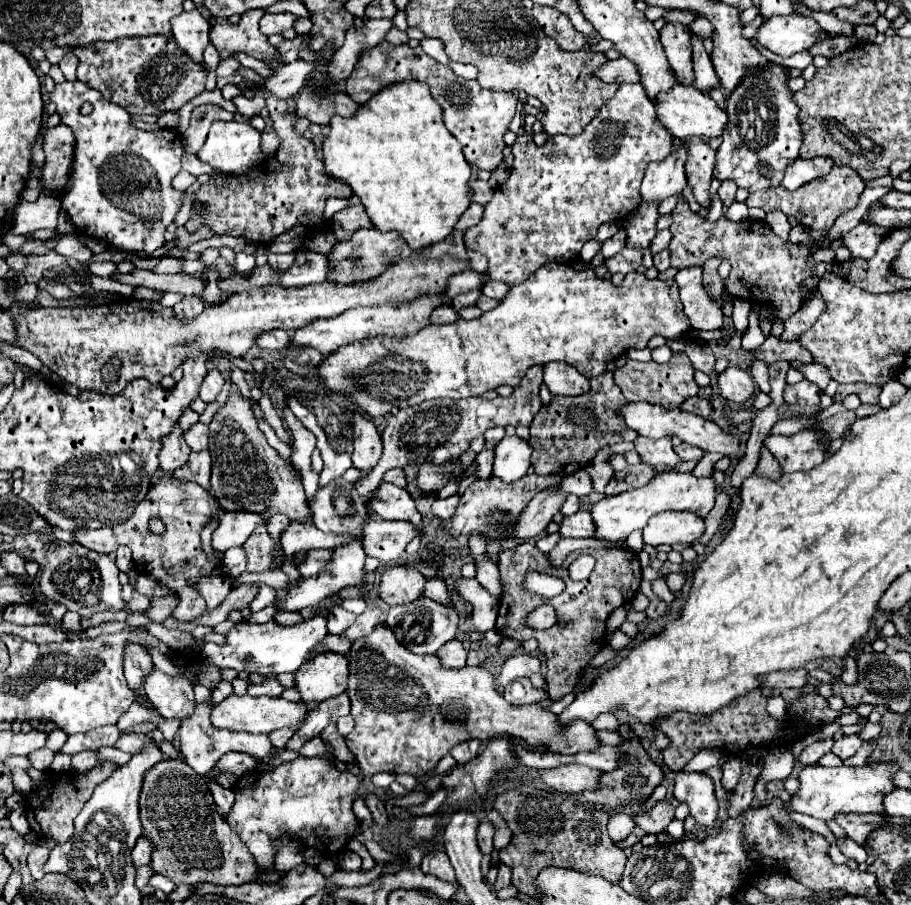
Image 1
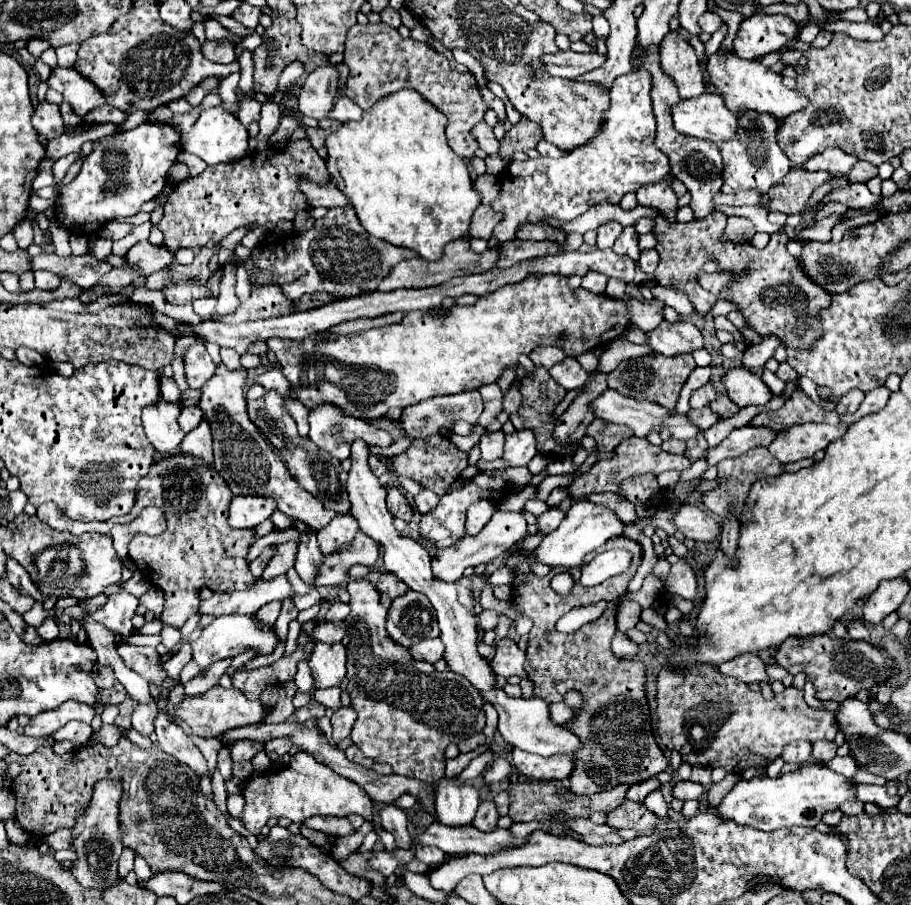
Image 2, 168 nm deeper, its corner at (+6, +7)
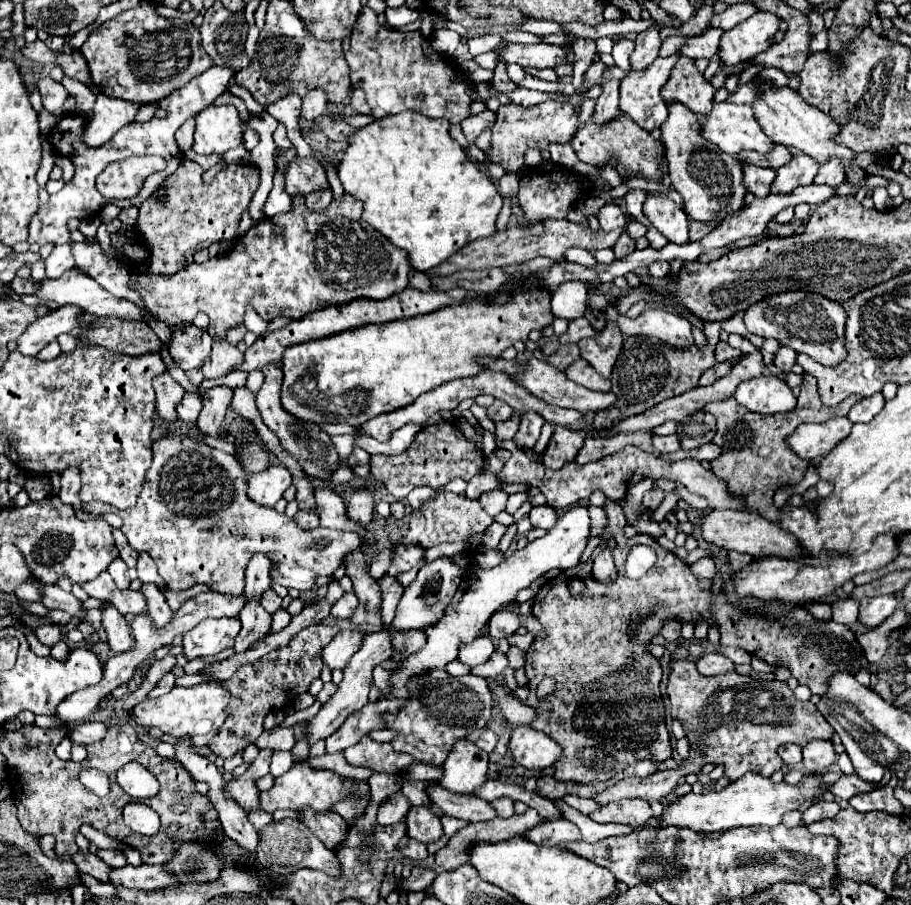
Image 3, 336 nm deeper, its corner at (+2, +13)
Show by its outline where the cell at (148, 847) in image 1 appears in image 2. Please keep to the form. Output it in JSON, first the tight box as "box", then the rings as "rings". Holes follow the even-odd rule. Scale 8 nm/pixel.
{"box":[119,847,135,877],"rings":[[[125,847],[123,853],[121,853],[121,857],[119,857],[119,875],[121,877],[125,877],[133,869],[133,861],[135,861],[135,851],[129,849],[129,847]]]}

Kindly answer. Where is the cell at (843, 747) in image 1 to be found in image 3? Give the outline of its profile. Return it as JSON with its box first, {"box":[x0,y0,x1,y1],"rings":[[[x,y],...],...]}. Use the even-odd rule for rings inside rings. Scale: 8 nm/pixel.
{"box":[803,739,837,775],"rings":[[[815,739],[807,747],[803,747],[803,771],[805,771],[805,775],[827,773],[835,761],[837,761],[837,755],[833,751],[833,745],[823,743],[823,739]]]}

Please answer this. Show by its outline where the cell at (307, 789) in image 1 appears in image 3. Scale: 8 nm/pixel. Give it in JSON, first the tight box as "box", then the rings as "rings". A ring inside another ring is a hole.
{"box":[261,763,369,813],"rings":[[[295,763],[285,775],[275,779],[275,785],[269,791],[261,793],[261,809],[267,813],[273,813],[277,809],[293,809],[299,811],[299,807],[313,807],[315,811],[327,811],[331,803],[337,803],[341,799],[353,797],[353,795],[369,795],[369,785],[365,781],[359,781],[359,787],[355,793],[343,793],[343,777],[331,771],[315,771],[307,763]]]}

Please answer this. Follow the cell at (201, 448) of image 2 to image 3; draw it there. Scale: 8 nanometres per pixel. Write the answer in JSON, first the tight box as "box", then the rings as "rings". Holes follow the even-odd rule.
{"box":[197,385,233,437],"rings":[[[221,385],[221,387],[213,387],[209,391],[203,391],[201,399],[203,399],[203,409],[197,419],[199,429],[211,437],[225,437],[223,435],[223,417],[233,399],[233,391],[227,385]]]}

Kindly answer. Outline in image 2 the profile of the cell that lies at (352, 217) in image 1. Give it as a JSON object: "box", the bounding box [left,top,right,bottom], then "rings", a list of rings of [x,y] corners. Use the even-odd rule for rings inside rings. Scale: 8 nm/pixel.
{"box":[299,181,351,209],"rings":[[[301,181],[299,185],[303,189],[303,193],[307,193],[307,199],[311,201],[311,207],[325,207],[325,209],[337,209],[337,207],[347,207],[351,205],[351,201],[333,185],[311,185],[311,181]]]}

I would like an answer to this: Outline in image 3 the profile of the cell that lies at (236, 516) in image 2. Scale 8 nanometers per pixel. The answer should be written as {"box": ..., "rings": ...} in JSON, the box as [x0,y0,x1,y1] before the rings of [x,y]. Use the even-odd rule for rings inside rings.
{"box":[247,465,291,507],"rings":[[[271,465],[269,469],[251,475],[247,493],[255,503],[273,507],[283,497],[283,491],[289,485],[291,485],[291,473],[285,467]]]}

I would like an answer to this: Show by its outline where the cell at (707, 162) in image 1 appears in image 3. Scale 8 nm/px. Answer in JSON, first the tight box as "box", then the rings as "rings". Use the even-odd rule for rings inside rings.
{"box":[661,103,749,223],"rings":[[[675,103],[675,107],[669,107],[669,117],[661,125],[661,141],[667,147],[671,185],[683,197],[683,211],[689,219],[721,223],[747,205],[749,189],[743,185],[743,165],[733,155],[727,155],[713,145],[707,147],[707,141],[701,139],[697,127],[691,125],[689,133],[689,123],[699,123],[699,117]]]}

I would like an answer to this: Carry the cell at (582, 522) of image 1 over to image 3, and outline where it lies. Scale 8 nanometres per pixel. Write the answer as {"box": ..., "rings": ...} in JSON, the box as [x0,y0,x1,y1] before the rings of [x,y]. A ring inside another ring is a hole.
{"box":[527,505,557,529],"rings":[[[541,505],[541,507],[533,507],[529,513],[527,513],[529,521],[533,527],[543,527],[543,529],[551,529],[555,523],[557,523],[557,513],[555,509],[547,507],[547,505]]]}

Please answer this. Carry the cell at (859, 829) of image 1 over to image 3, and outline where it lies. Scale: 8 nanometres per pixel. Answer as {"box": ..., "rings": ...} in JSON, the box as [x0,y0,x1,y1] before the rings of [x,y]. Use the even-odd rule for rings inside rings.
{"box":[799,801,839,825],"rings":[[[819,801],[815,805],[811,805],[807,811],[803,811],[803,817],[801,817],[801,823],[799,825],[809,825],[809,823],[815,823],[815,821],[821,821],[821,819],[827,819],[831,815],[837,815],[839,813],[839,803],[831,801]]]}

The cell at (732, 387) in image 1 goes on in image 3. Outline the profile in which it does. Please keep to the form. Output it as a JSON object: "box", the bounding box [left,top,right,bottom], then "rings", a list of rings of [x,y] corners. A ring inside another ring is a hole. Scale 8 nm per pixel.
{"box":[735,375,797,415],"rings":[[[761,375],[759,379],[741,383],[735,391],[735,399],[749,411],[763,415],[793,411],[797,403],[787,383],[775,375]]]}

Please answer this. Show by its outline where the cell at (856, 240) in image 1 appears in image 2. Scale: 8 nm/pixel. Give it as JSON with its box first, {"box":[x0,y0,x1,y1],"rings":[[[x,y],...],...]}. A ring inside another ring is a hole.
{"box":[653,211,831,347],"rings":[[[713,211],[711,215],[703,217],[703,219],[695,219],[691,223],[679,223],[679,221],[669,221],[665,215],[657,215],[655,217],[655,227],[653,233],[657,235],[657,251],[661,255],[659,267],[655,271],[655,279],[659,285],[679,285],[685,293],[689,293],[689,299],[695,305],[695,311],[699,315],[705,315],[711,311],[711,307],[715,305],[715,297],[713,293],[709,293],[707,289],[703,289],[699,285],[699,271],[703,269],[703,265],[707,261],[715,261],[719,265],[719,269],[731,269],[731,281],[727,283],[727,287],[721,289],[721,297],[727,297],[729,301],[735,301],[739,305],[739,313],[743,313],[743,317],[747,319],[747,323],[759,333],[759,335],[777,335],[781,337],[781,341],[787,347],[807,347],[811,345],[811,341],[815,341],[815,337],[819,337],[819,317],[817,311],[823,309],[823,305],[829,305],[831,295],[817,285],[811,277],[807,277],[803,265],[787,251],[787,241],[789,237],[785,233],[773,233],[771,241],[763,247],[757,249],[751,243],[735,243],[735,241],[721,241],[725,227],[727,227],[727,215]]]}

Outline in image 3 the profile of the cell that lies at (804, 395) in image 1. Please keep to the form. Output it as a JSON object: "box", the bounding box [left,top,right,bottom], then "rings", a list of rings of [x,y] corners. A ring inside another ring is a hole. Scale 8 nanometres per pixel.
{"box":[773,345,797,371],"rings":[[[781,345],[781,347],[779,347],[779,351],[775,353],[773,363],[775,363],[779,369],[789,371],[789,369],[795,365],[795,359],[797,359],[797,353],[795,353],[795,351],[791,351],[791,347]]]}

